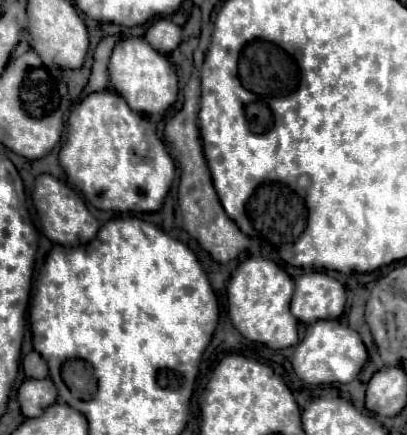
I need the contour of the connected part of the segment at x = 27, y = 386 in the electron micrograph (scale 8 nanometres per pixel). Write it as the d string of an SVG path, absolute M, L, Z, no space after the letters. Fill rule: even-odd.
M50 378L24 380L18 388L18 402L26 418L38 418L48 406L56 402L56 386Z

